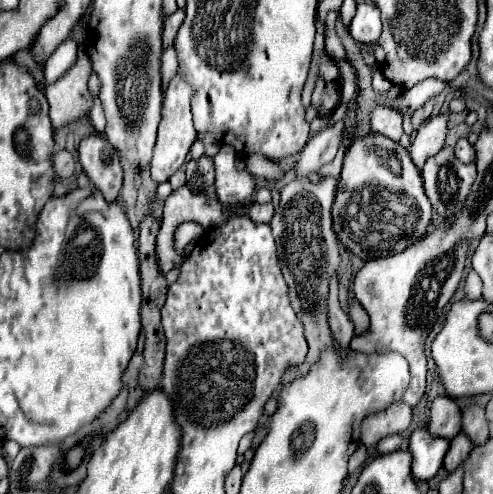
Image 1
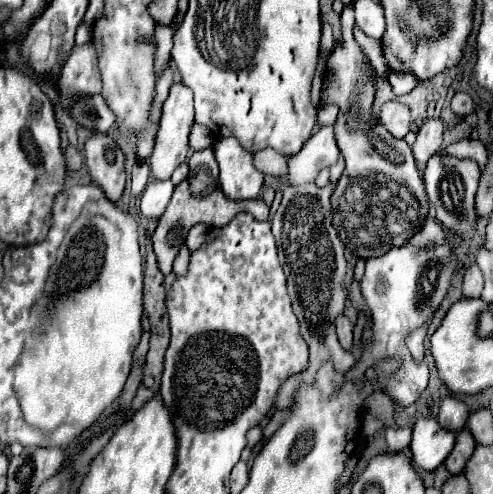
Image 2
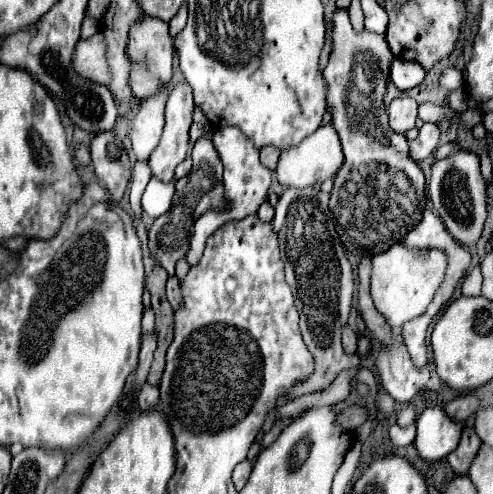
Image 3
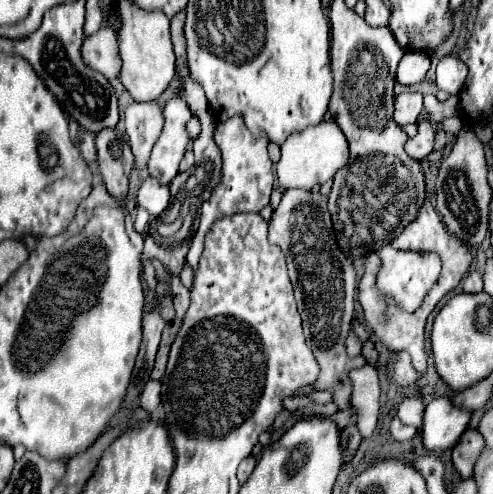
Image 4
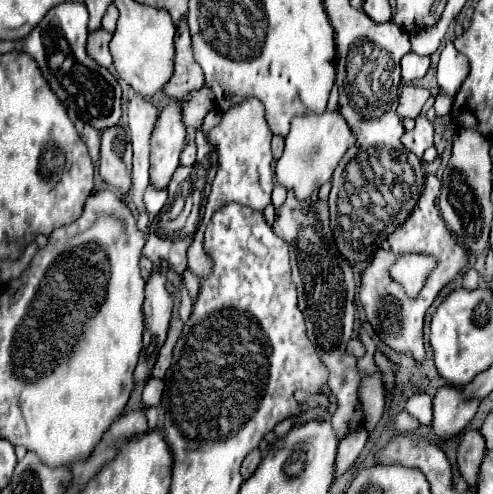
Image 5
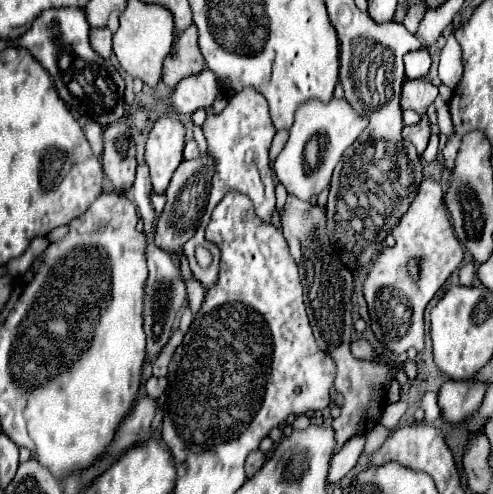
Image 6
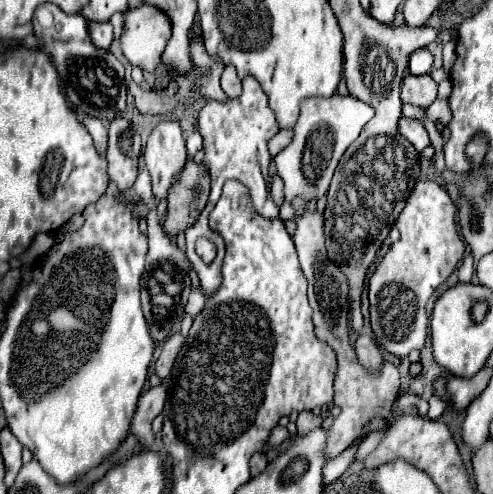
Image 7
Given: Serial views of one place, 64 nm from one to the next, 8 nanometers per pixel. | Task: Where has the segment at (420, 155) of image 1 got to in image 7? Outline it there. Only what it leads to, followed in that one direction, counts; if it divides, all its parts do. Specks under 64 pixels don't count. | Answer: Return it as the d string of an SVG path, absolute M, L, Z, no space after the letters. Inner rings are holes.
M402 118L402 120L400 120L400 134L402 134L406 140L410 140L418 152L422 152L426 146L430 146L428 132L426 132L426 128L424 128L418 120Z

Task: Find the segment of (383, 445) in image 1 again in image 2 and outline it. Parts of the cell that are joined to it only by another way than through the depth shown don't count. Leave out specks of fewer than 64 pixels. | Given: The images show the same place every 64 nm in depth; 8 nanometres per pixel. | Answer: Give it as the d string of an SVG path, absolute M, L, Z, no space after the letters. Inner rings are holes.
M392 426L386 430L384 438L386 438L388 452L400 452L400 450L408 448L410 438L412 438L412 430L408 426Z

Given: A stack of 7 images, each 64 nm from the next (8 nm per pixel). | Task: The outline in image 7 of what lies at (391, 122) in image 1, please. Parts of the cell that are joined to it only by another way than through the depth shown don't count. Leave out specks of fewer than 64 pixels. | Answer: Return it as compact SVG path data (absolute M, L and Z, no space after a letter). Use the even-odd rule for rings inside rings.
M408 74L402 82L402 102L404 104L414 104L422 110L426 110L438 94L438 84L428 76L412 76Z

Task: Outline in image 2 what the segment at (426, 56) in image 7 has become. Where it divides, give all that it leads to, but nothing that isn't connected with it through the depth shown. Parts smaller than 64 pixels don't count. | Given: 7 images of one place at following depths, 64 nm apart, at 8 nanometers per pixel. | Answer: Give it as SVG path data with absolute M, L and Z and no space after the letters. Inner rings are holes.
M392 72L390 74L390 86L392 86L396 96L402 96L402 94L412 92L418 86L418 82L416 82L416 76L396 76Z

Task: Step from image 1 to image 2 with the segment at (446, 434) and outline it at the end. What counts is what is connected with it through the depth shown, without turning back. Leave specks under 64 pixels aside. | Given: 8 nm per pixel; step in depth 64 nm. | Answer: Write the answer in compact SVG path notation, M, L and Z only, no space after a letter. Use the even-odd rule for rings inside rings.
M444 396L438 404L438 412L436 412L436 420L440 424L440 428L450 430L450 432L460 432L466 424L470 408L464 402L454 400L452 396Z

